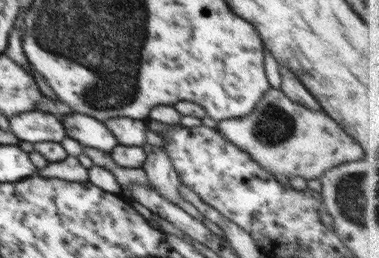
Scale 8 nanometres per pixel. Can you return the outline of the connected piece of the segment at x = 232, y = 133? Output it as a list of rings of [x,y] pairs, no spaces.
[[[271,88],[251,113],[231,119],[217,121],[219,130],[235,146],[247,152],[255,162],[273,175],[285,175],[288,179],[299,175],[303,179],[319,179],[329,168],[357,161],[363,157],[363,149],[323,111],[311,111],[305,106],[295,104],[284,91]]]

